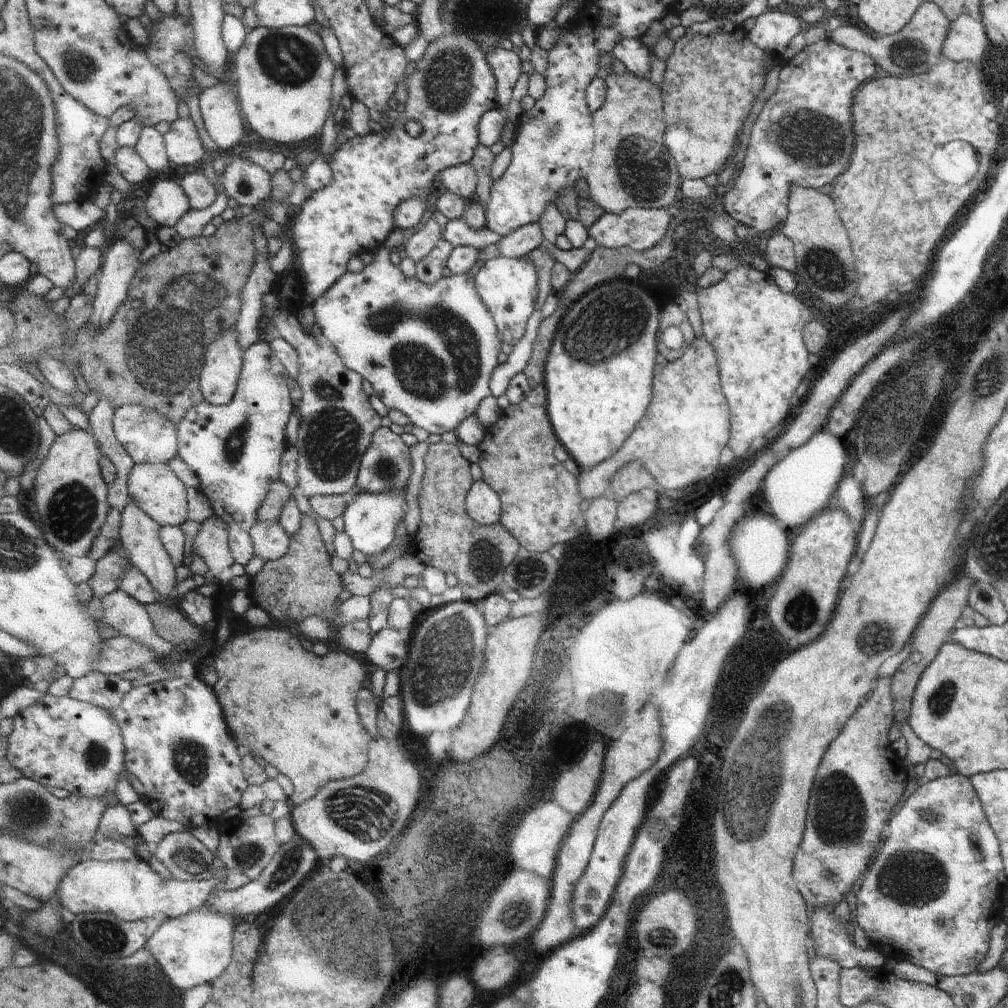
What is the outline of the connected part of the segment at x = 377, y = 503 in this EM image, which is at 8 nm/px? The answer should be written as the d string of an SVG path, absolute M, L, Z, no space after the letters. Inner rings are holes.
M362 490L354 494L349 501L347 501L347 508L343 513L342 519L345 524L345 533L348 535L355 550L359 550L365 557L373 556L373 554L381 554L383 550L387 550L395 540L395 532L399 522L403 522L407 509L403 506L408 505L405 500L405 490L389 490L389 492L367 492Z

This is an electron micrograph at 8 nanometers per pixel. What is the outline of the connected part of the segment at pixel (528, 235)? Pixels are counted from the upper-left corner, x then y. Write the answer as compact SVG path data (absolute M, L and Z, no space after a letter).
M529 223L522 226L509 234L504 236L501 242L498 242L500 254L511 259L521 259L527 256L530 252L541 248L543 237L543 230L539 227L538 223Z

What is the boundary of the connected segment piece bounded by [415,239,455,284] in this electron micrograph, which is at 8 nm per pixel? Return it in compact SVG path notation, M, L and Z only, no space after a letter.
M438 239L433 252L430 252L423 260L415 263L416 277L425 284L437 284L443 276L443 267L448 266L448 260L455 246L445 239Z

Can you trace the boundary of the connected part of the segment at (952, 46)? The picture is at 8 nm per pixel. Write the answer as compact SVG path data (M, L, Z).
M967 15L951 20L941 46L941 56L953 62L977 62L989 44L984 27L984 24Z

